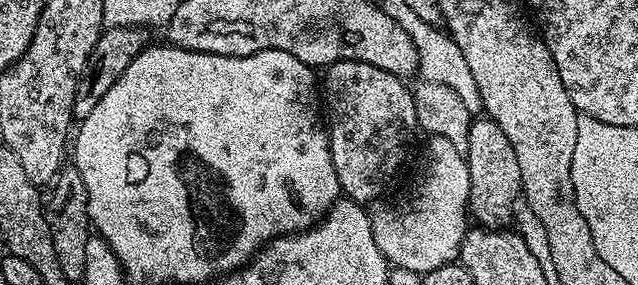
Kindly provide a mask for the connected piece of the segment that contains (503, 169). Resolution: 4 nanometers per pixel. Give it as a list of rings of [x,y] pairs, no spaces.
[[[474,118],[468,130],[468,150],[464,154],[470,179],[468,212],[484,229],[506,230],[514,220],[514,204],[523,195],[520,178],[520,162],[516,162],[516,150],[508,142],[508,134],[500,130],[495,120]]]

